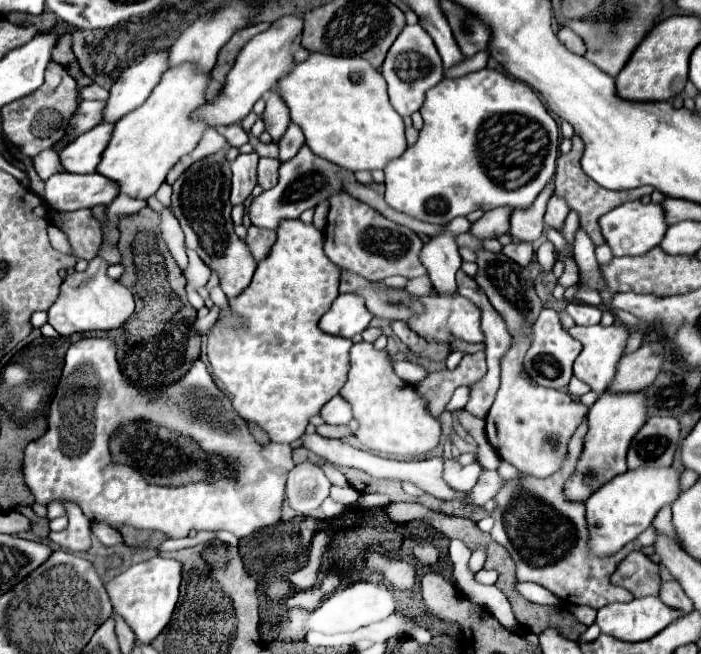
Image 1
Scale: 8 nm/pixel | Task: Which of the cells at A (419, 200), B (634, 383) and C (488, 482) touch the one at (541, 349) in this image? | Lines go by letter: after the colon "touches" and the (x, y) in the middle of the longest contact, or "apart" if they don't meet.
A: apart
B: apart
C: apart

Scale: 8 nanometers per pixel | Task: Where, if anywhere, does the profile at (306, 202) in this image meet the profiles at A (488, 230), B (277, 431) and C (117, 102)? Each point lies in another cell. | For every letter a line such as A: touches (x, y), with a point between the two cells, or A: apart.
A: apart
B: touches (285, 219)
C: apart

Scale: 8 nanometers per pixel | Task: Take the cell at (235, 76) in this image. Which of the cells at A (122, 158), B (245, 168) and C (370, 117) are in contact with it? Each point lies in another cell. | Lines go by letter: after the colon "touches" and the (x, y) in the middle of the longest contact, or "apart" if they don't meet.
A: touches (198, 120)
B: apart
C: touches (286, 75)

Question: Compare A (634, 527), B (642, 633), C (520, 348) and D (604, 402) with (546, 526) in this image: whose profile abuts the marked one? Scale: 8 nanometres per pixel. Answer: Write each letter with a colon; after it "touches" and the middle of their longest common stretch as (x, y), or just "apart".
A: touches (587, 538)
B: touches (615, 602)
C: touches (563, 458)
D: touches (574, 469)

